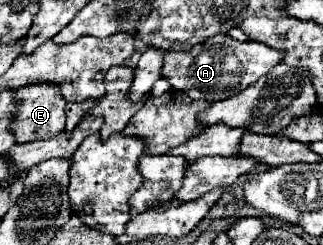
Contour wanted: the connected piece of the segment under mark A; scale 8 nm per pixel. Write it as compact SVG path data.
M214 34L206 42L192 46L188 52L166 52L162 78L178 92L190 98L202 98L206 102L218 102L232 94L242 92L254 84L260 76L268 74L276 64L282 62L282 52L260 42L238 42L228 34Z

